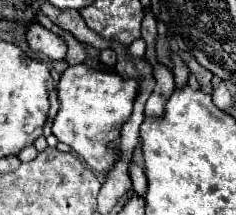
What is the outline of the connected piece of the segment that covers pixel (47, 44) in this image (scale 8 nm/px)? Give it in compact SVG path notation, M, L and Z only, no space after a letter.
M30 23L26 31L26 41L34 51L48 55L50 59L64 59L66 57L66 43L60 35L48 31L40 23Z

